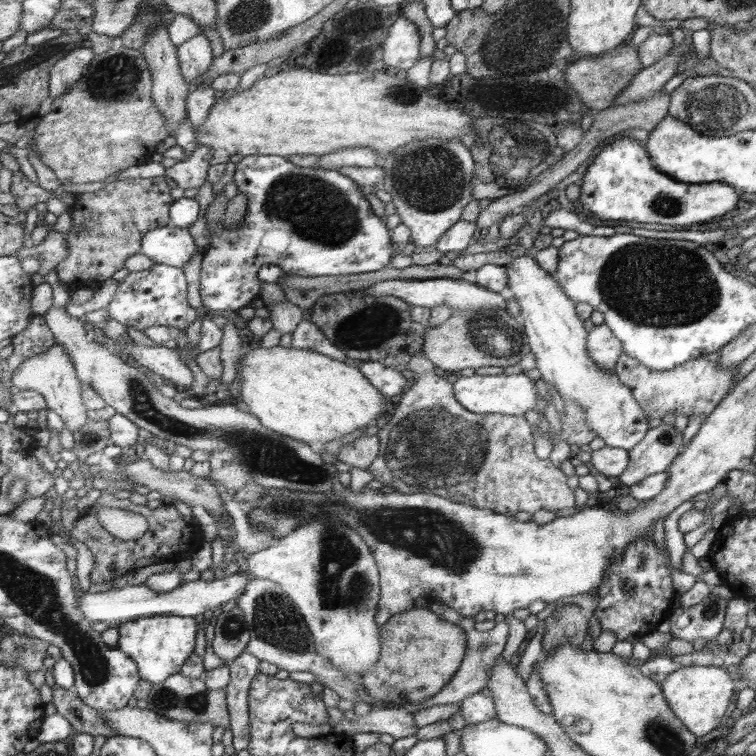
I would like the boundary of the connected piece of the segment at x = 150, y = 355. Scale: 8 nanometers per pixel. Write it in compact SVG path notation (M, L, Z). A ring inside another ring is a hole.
M130 337L125 344L130 349L130 355L134 357L136 365L146 366L159 374L167 383L171 383L184 393L189 393L194 374L188 365L180 358L178 349L164 346L144 346L135 343Z

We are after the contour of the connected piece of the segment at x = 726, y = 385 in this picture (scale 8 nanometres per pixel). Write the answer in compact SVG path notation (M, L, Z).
M719 351L688 360L672 370L652 370L647 365L640 364L640 360L636 360L635 357L622 353L616 362L614 372L624 384L632 388L636 400L652 418L662 418L666 414L708 418L720 402L731 394L732 387L738 384L735 378L737 367L724 368L720 364Z

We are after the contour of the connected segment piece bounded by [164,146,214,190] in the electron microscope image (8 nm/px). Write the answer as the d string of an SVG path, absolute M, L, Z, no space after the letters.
M198 146L190 153L188 159L166 168L164 176L172 179L176 186L184 190L199 188L206 182L212 157L214 156L208 146Z

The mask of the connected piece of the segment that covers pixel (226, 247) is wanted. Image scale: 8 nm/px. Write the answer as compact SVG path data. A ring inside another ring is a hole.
M248 155L236 162L236 171L233 176L234 182L239 192L246 195L247 208L244 220L240 222L240 228L228 228L224 222L206 222L206 228L210 231L210 246L203 253L202 270L200 276L200 296L206 310L232 310L239 312L241 308L248 307L250 303L255 302L260 297L261 285L258 279L258 271L266 265L275 265L282 269L286 275L296 275L304 277L314 276L336 276L336 275L360 275L368 272L376 272L383 270L386 266L391 265L392 261L392 238L390 238L390 230L386 228L384 220L376 215L372 210L372 206L368 204L368 200L362 194L362 187L349 176L344 176L337 169L323 169L322 167L299 167L283 156L264 156L264 155Z

